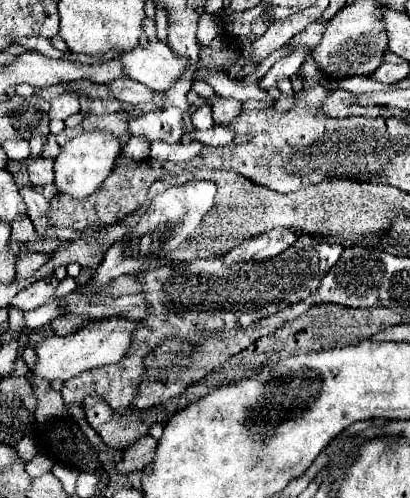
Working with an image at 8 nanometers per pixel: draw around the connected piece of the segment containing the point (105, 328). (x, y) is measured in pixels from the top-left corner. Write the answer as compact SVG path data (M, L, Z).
M114 317L114 319L88 321L82 327L78 327L76 333L66 335L66 337L60 337L60 335L44 337L36 347L36 365L30 369L30 375L32 375L30 381L32 383L56 381L56 379L68 381L80 375L82 371L104 367L108 363L118 363L130 347L130 337L134 329L136 329L134 319Z

